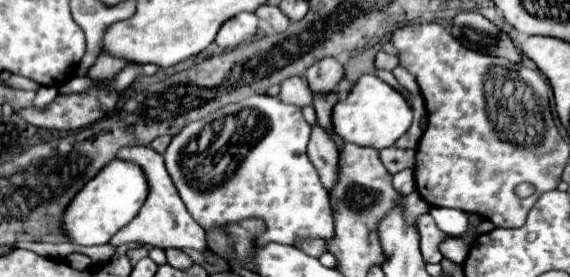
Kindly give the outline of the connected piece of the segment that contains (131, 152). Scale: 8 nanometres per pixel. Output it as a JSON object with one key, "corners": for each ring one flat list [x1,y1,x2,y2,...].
{"corners":[[127,147,127,149,119,149,119,159,123,161,133,161,137,165,143,167,147,179,149,179,149,197,143,205,143,209,139,211,139,215,125,225,109,243,119,247,123,243,131,243,131,241,139,241,151,247,159,247,159,249,195,249,199,253,207,253,205,247,205,237,203,237,203,229,199,229,199,225,195,225,195,221,189,217,183,201,179,201,179,193,175,193,175,185,171,185,171,177,167,177,167,169,163,167,163,155,153,151,151,147]]}

